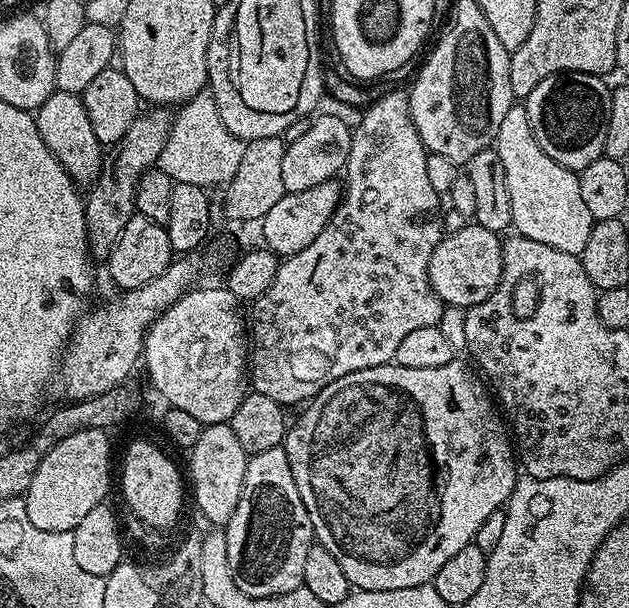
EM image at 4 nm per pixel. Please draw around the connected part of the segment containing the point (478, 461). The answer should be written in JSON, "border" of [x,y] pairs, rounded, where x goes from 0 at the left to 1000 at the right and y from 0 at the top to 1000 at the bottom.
{"border":[[[623,595],[548,615],[548,622],[526,625],[523,635],[509,641],[480,673],[483,678],[477,681],[475,692],[471,697],[467,692],[456,706],[447,734],[456,743],[479,826],[485,826],[485,839],[491,839],[501,888],[514,895],[517,905],[523,905],[523,911],[536,918],[536,924],[542,924],[542,938],[548,938],[548,951],[560,969],[580,974],[644,970],[650,964],[687,959],[695,938],[701,938],[701,931],[707,931],[707,924],[714,924],[714,918],[720,918],[727,905],[754,890],[758,872],[765,872],[765,859],[771,859],[777,845],[795,840],[812,817],[822,788],[822,743],[816,735],[808,699],[776,633],[754,610],[749,613],[739,600],[730,597],[688,602],[688,609],[650,609]]]}

